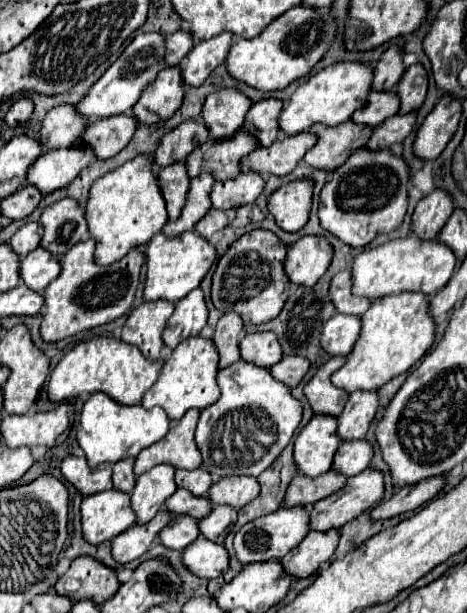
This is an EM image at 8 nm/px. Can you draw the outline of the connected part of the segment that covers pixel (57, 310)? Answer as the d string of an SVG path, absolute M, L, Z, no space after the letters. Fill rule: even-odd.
M87 239L71 247L67 255L61 255L61 273L59 277L47 285L43 293L43 321L41 321L41 339L45 343L55 343L65 337L77 335L81 331L105 325L121 317L133 303L137 285L139 285L139 269L145 263L145 255L139 249L131 249L121 261L99 267L93 261L95 241Z

